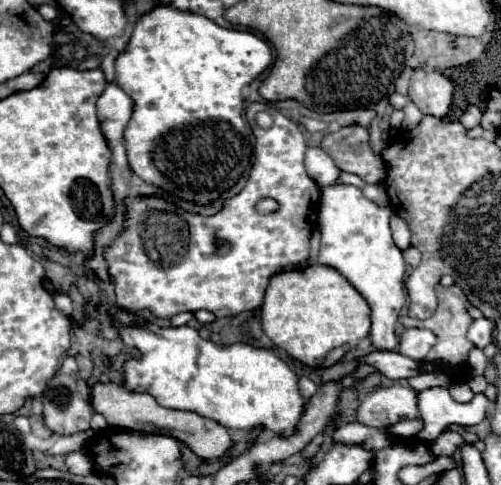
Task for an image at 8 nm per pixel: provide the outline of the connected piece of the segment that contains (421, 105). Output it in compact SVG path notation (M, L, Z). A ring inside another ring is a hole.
M434 69L414 71L408 87L410 99L424 115L446 117L452 103L452 81Z

